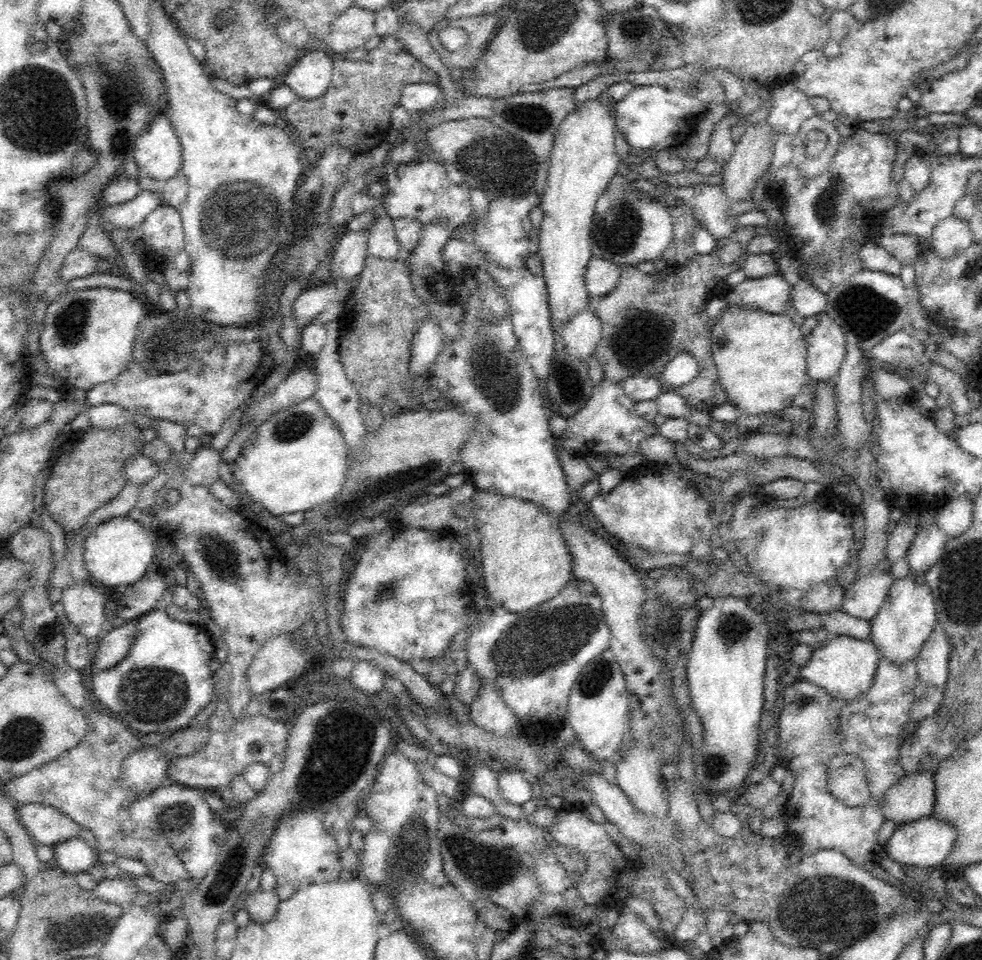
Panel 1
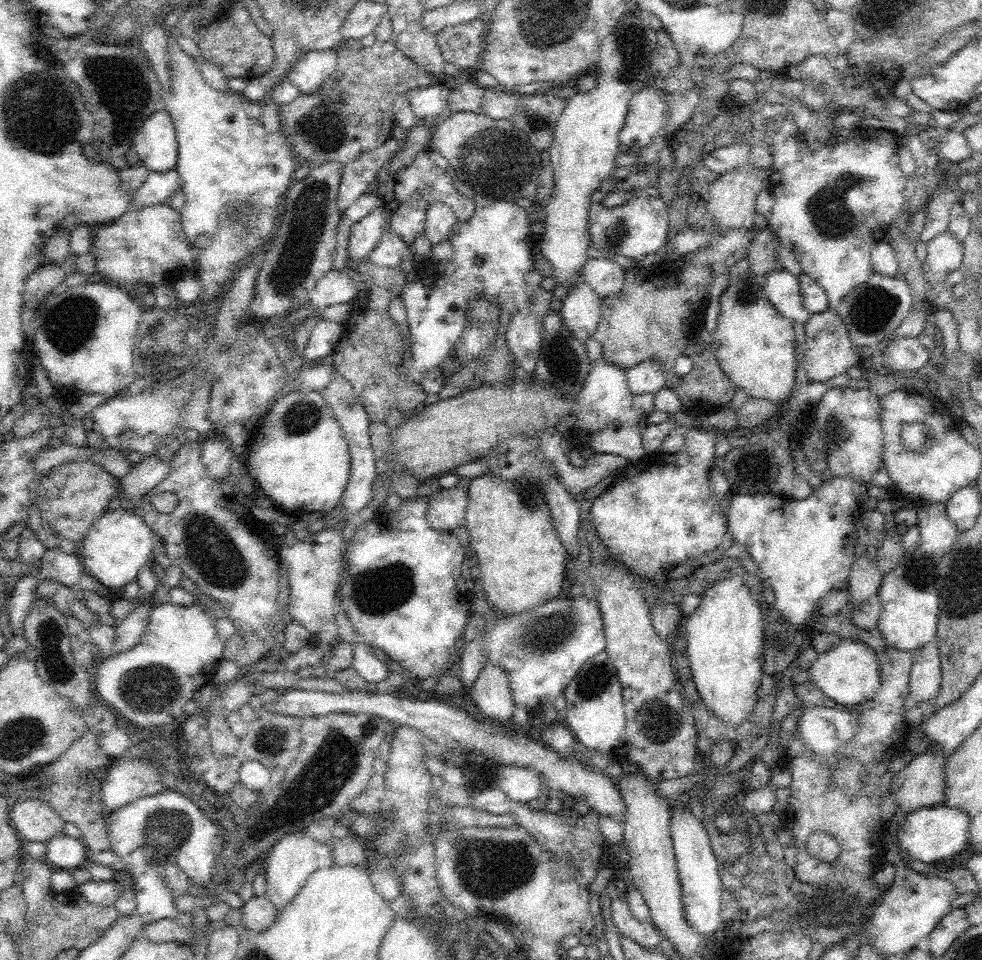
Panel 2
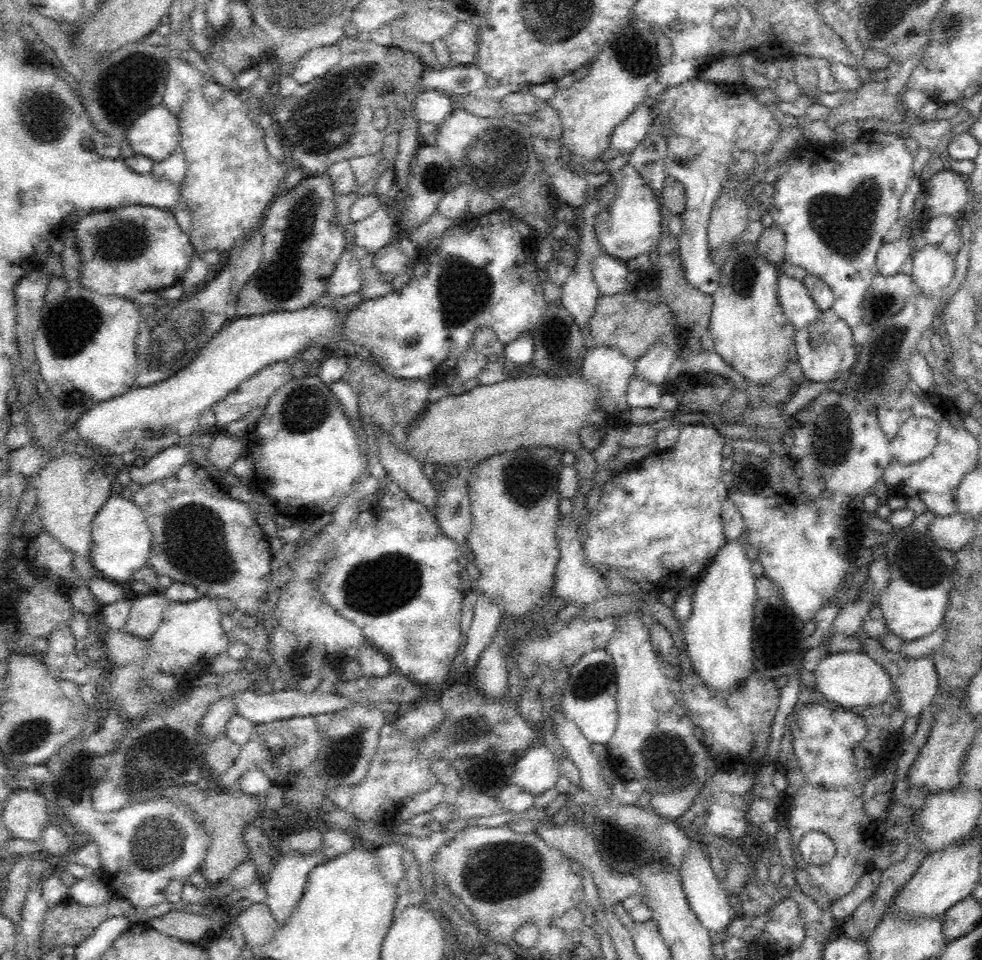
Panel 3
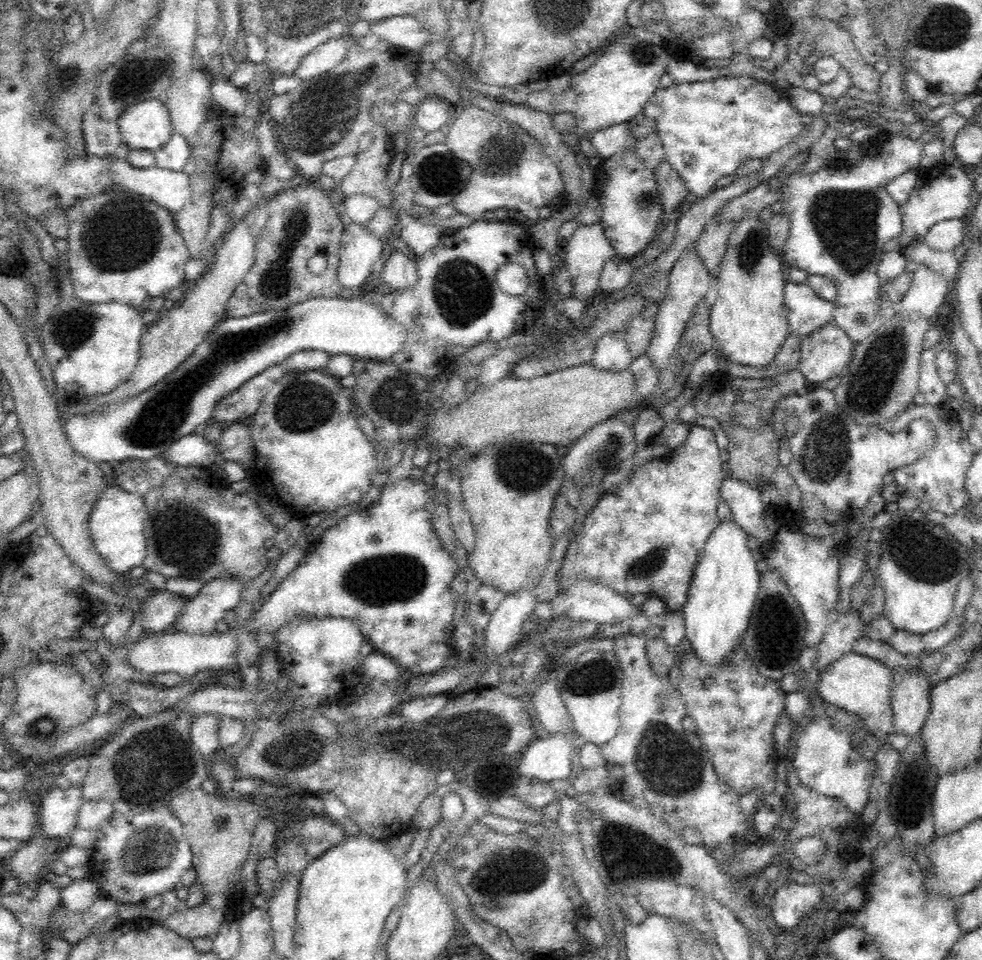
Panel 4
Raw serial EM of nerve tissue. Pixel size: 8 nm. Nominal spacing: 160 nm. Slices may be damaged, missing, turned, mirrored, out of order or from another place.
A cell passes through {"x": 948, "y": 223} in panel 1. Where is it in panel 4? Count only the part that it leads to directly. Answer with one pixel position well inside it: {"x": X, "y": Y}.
{"x": 928, "y": 290}

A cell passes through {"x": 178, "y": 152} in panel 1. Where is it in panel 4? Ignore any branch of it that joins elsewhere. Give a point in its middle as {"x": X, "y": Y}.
{"x": 146, "y": 125}

